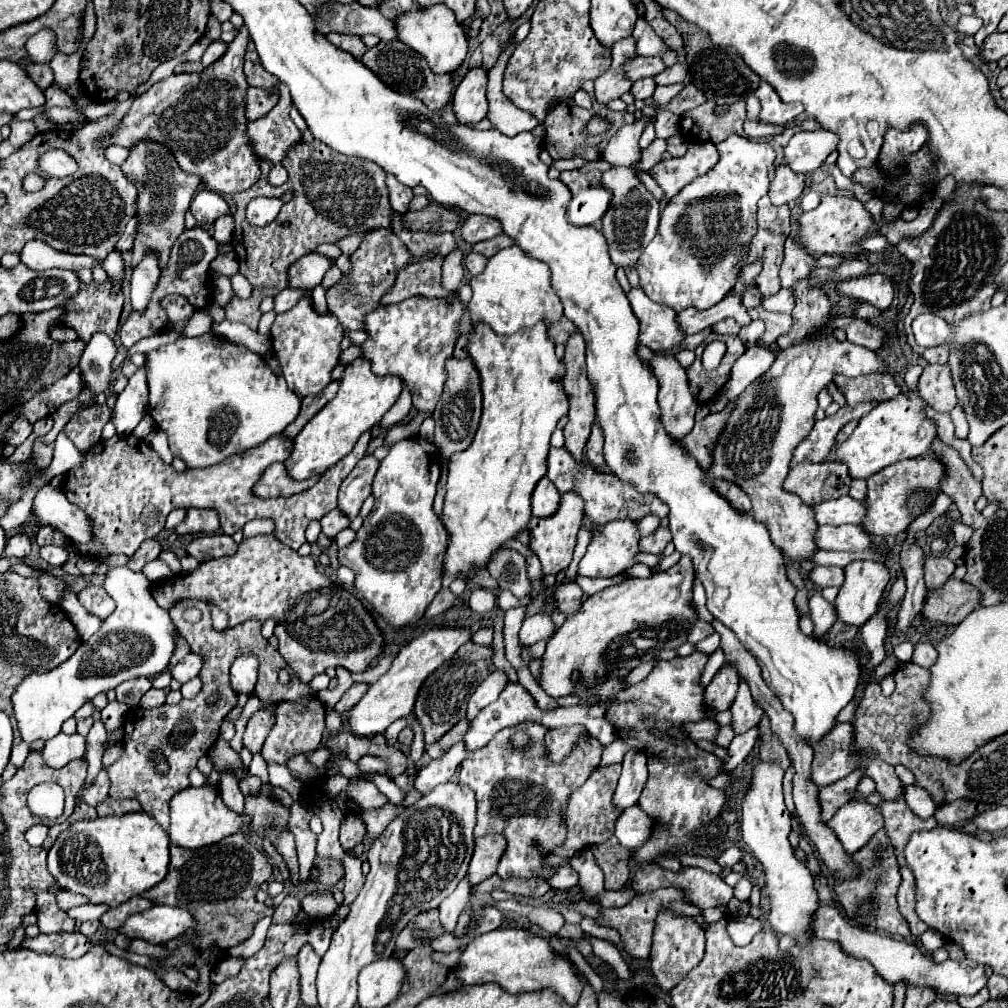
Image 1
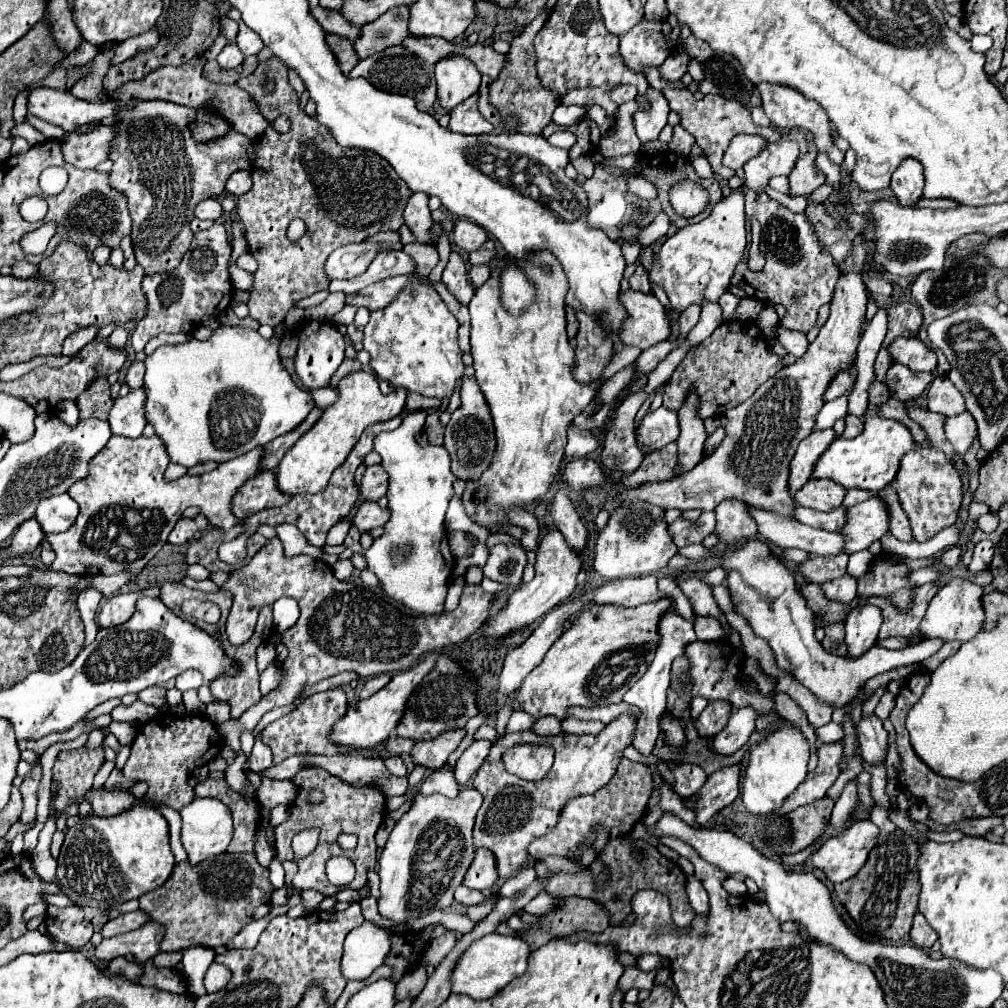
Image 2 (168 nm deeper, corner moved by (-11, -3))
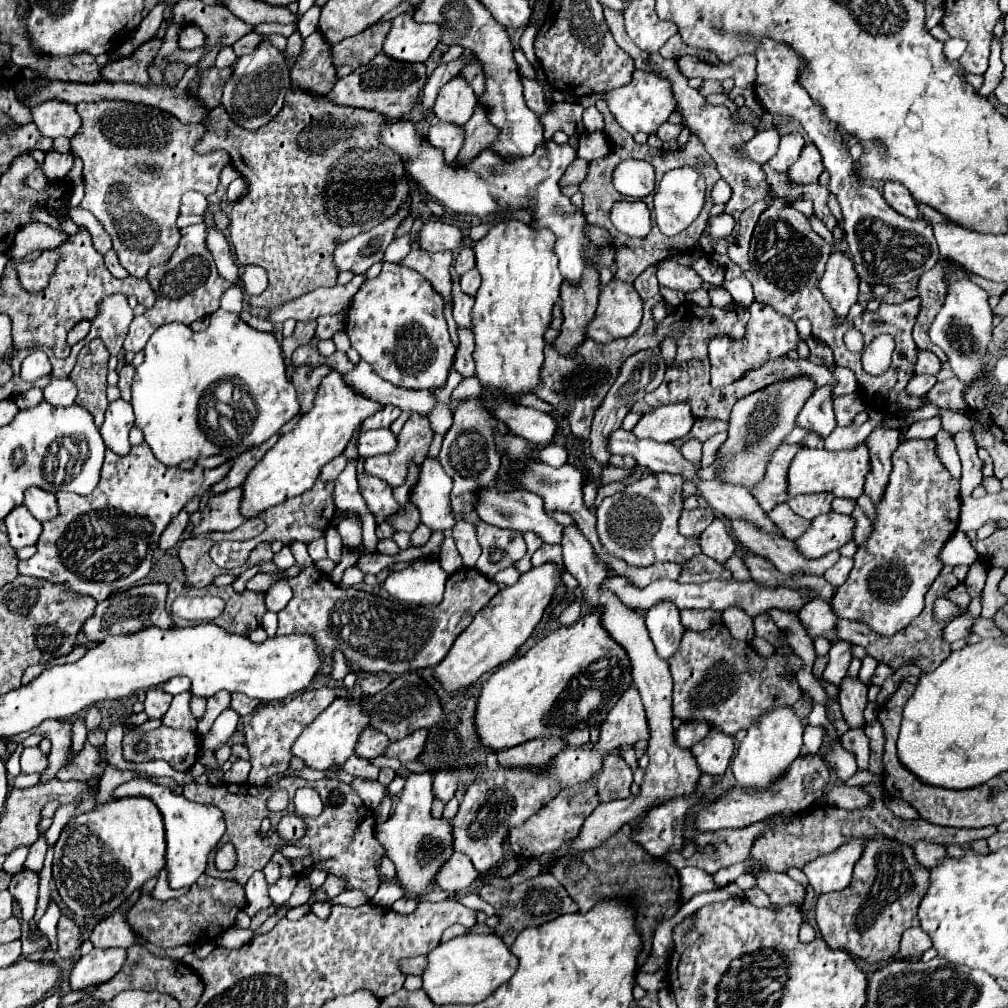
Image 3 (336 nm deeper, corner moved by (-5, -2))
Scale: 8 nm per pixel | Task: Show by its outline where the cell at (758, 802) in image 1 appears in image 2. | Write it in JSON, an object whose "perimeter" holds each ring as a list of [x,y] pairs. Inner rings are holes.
{"perimeter":[[[783,727],[777,733],[769,735],[765,741],[751,747],[749,765],[745,769],[743,779],[743,803],[749,809],[749,813],[763,821],[769,819],[769,815],[773,815],[773,811],[779,809],[785,803],[785,799],[795,791],[795,787],[805,779],[807,761],[809,745],[805,737],[793,727]]]}

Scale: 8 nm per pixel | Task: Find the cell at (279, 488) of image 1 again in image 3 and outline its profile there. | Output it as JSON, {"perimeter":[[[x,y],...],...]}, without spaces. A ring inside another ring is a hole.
{"perimeter":[[[241,488],[223,492],[221,496],[209,496],[203,512],[201,522],[193,528],[191,538],[207,532],[229,532],[235,530],[245,522],[245,518],[239,512],[241,504]]]}

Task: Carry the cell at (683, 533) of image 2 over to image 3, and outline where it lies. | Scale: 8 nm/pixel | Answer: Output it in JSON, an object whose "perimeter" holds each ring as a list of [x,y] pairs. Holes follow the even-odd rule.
{"perimeter":[[[697,506],[695,510],[683,510],[681,520],[679,520],[679,532],[683,536],[701,534],[713,522],[713,518],[715,514],[713,514],[713,508],[709,506]]]}

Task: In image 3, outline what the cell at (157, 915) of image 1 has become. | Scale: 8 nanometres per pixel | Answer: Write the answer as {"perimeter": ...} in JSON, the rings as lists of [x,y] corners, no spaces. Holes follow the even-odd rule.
{"perimeter":[[[93,948],[87,956],[83,956],[75,968],[71,970],[71,990],[85,990],[87,986],[97,986],[111,980],[125,962],[123,948],[97,950]]]}

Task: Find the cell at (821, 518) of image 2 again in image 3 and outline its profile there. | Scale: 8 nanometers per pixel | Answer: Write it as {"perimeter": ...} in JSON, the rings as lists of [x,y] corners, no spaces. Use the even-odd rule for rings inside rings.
{"perimeter":[[[783,502],[777,508],[773,508],[769,512],[769,520],[775,524],[775,528],[781,532],[783,538],[787,540],[795,540],[797,536],[801,536],[801,532],[805,532],[805,528],[809,528],[809,520],[801,520],[801,516],[793,516],[791,508]]]}

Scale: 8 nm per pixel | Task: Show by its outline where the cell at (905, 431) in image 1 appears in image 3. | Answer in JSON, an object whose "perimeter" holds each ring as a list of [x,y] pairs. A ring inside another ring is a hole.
{"perimeter":[[[865,444],[855,448],[853,452],[829,452],[825,448],[801,448],[793,458],[789,472],[787,472],[787,494],[795,498],[799,494],[817,494],[829,492],[839,498],[853,498],[857,500],[863,494],[863,482],[869,472],[869,450]]]}

